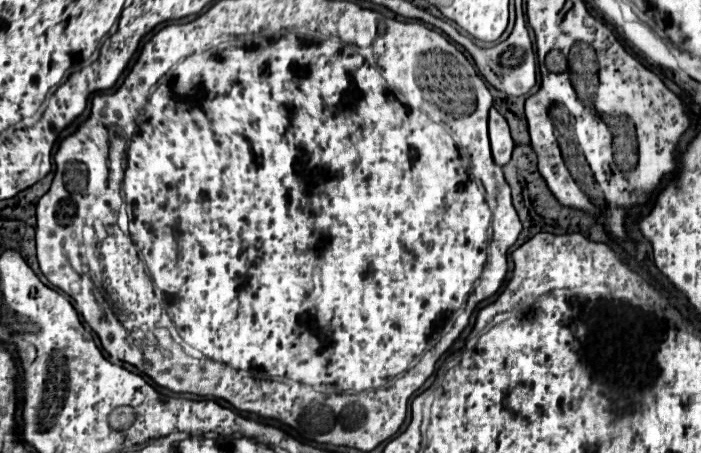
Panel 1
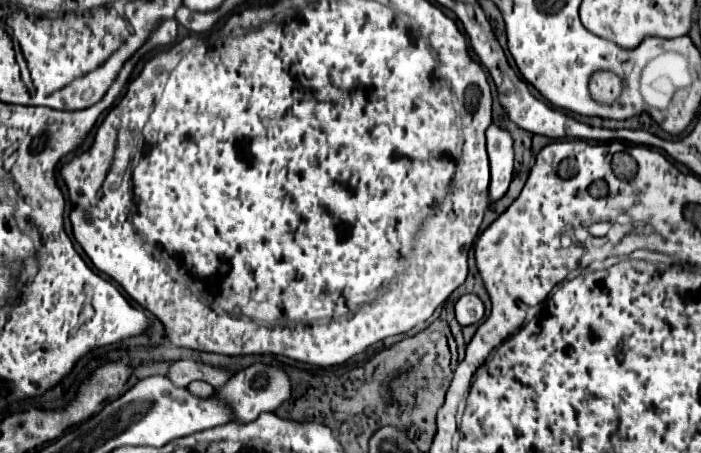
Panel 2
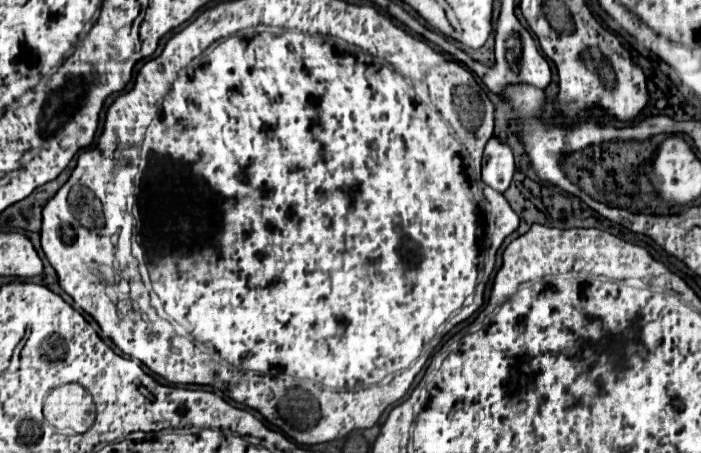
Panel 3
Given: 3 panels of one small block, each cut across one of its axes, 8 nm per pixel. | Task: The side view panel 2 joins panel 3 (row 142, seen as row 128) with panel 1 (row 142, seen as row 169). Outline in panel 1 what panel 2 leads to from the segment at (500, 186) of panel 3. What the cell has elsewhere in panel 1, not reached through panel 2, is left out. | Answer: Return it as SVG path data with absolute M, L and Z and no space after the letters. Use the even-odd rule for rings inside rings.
M492 108L488 126L490 126L490 144L492 144L494 162L498 166L504 166L504 164L510 162L510 156L512 156L512 150L514 150L514 142L512 142L512 136L510 136L508 122L504 120L504 116L498 110Z

